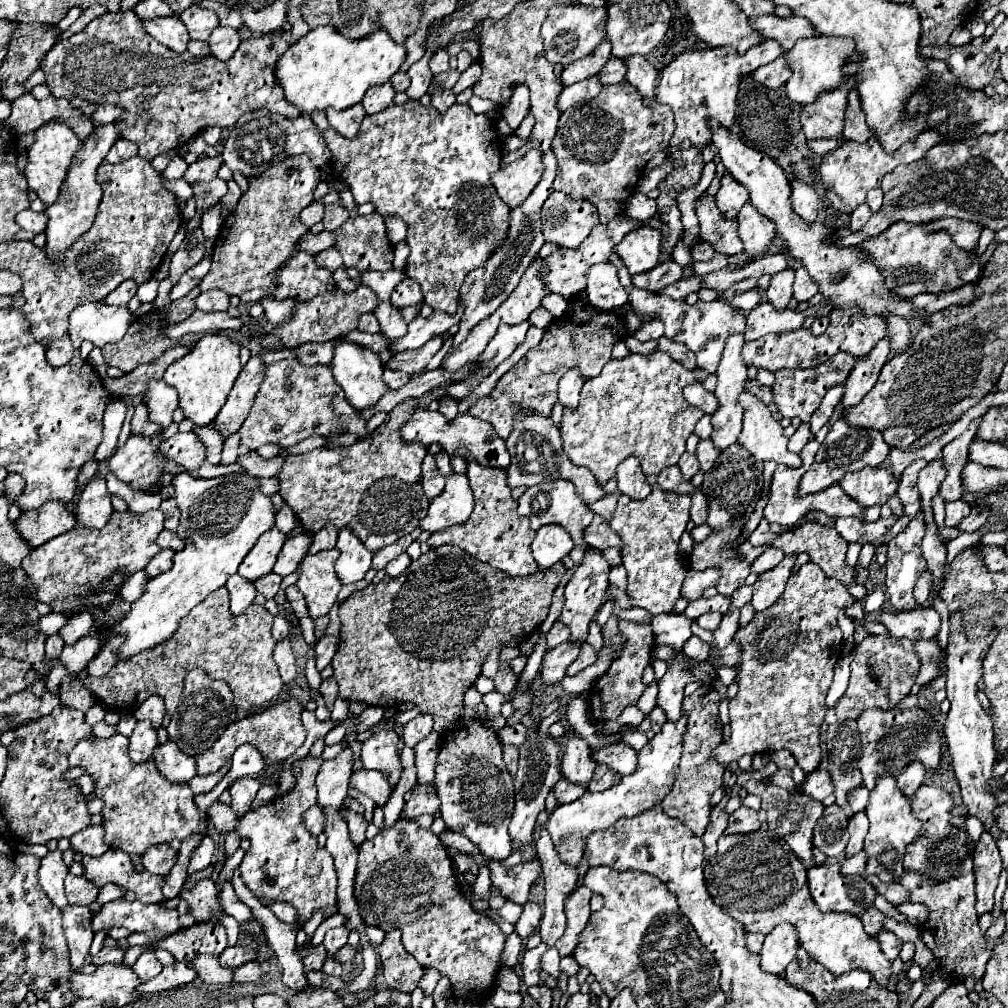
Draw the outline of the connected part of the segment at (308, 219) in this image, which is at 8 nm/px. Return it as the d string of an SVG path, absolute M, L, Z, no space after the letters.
M312 203L312 205L308 205L304 211L302 211L302 215L300 215L300 221L310 229L312 225L316 225L318 221L322 221L322 215L324 215L324 205L320 205L320 203Z

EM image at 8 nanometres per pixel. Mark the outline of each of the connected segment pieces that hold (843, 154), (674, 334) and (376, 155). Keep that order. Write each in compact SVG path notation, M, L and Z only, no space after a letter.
M926 131L926 135L920 135L916 141L908 141L904 143L896 153L886 153L882 149L882 145L878 143L878 139L868 139L866 143L850 143L844 141L838 149L830 151L828 155L824 155L822 163L820 163L820 179L826 187L826 197L830 199L830 203L842 211L842 213L850 213L854 211L858 205L862 205L866 201L866 193L870 189L880 187L882 179L886 173L890 173L892 169L896 169L900 163L912 163L918 161L926 155L926 151L930 147L934 147L936 143L940 143L944 139L944 135L940 131Z
M618 253L610 255L608 263L612 263L618 269L618 277L620 277L620 281L628 293L628 299L630 299L630 305L634 307L634 313L638 317L658 317L666 325L664 337L678 341L678 343L684 343L696 355L698 369L702 369L706 373L714 373L718 369L720 359L722 359L726 339L730 335L734 335L734 331L744 331L746 317L724 299L718 299L712 303L698 301L694 305L688 305L686 301L674 301L666 295L656 295L656 293L650 293L646 289L638 289L632 285L632 277L630 277L630 273L628 273L628 269L622 263Z
M406 101L404 105L394 105L392 103L390 107L380 111L378 115L366 115L362 125L360 125L360 133L358 133L356 139L346 139L340 133L336 133L334 129L324 129L322 137L326 141L326 147L332 153L332 169L334 169L336 179L348 183L350 191L354 193L356 203L372 203L374 209L382 217L394 217L396 215L396 217L400 217L406 223L406 227L408 227L406 243L410 247L410 257L408 257L408 263L406 263L406 275L422 285L422 293L424 293L424 303L426 305L430 305L434 311L444 311L444 313L452 315L454 309L458 307L458 289L462 285L462 277L466 277L472 269L476 269L482 263L486 263L486 259L492 255L494 247L506 235L506 227L508 227L510 207L498 197L498 193L494 191L494 185L490 183L490 173L500 169L500 161L502 161L502 139L498 137L498 131L496 131L496 117L476 115L468 105L452 105L442 115L434 107L420 105L420 101Z

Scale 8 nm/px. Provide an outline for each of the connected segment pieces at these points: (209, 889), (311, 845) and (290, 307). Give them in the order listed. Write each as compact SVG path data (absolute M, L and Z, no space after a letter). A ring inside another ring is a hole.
M202 879L194 889L184 889L180 893L182 899L188 901L192 915L198 917L202 923L216 923L222 907L218 903L218 891L212 879Z
M304 757L294 761L294 787L284 793L282 797L272 799L270 803L246 813L240 821L234 817L234 811L228 805L222 805L220 801L212 803L206 809L206 815L212 819L214 827L220 833L228 833L238 829L240 835L250 839L250 847L246 851L246 857L240 865L240 875L246 883L246 887L262 899L274 899L274 901L286 901L290 903L300 917L300 925L312 917L314 911L332 911L336 907L336 885L338 877L334 871L334 861L330 853L322 847L318 847L316 837L308 833L308 829L302 823L304 811L308 811L312 805L316 805L316 775L322 765L322 757Z
M266 297L264 301L260 301L264 305L264 311L266 311L266 319L272 327L278 327L282 325L286 319L290 319L294 313L294 305L296 301L294 299L286 299L286 301L276 301L272 297Z

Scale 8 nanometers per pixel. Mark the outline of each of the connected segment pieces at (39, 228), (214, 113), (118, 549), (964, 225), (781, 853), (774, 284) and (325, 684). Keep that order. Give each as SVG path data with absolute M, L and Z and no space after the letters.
M24 209L16 215L16 223L20 225L20 229L24 231L32 231L32 233L42 233L48 225L48 217L46 213L36 213L32 209Z
M134 11L126 13L106 13L94 19L84 31L72 35L70 39L58 41L52 51L42 59L40 67L46 73L45 83L56 99L74 99L80 97L88 103L112 103L122 109L122 117L118 129L122 137L136 143L140 155L152 161L156 155L176 149L182 143L188 143L194 135L204 131L206 127L234 127L236 121L254 109L268 109L272 113L280 113L288 119L298 117L298 109L292 103L286 103L282 89L274 83L274 67L282 53L290 47L290 33L272 33L256 39L242 41L238 51L230 61L218 61L212 55L194 57L192 53L174 53L166 45L158 43L142 29L142 21Z
M160 509L146 513L114 511L106 527L102 527L100 531L76 525L68 533L50 539L38 549L32 549L22 567L34 579L38 599L48 603L54 613L62 613L70 619L80 611L108 611L108 605L90 605L84 599L88 595L102 593L104 581L112 579L114 573L124 573L126 577L130 577L136 571L142 571L148 561L160 551L156 539L162 531L162 523L164 515Z
M946 217L946 219L938 219L934 223L924 223L924 231L926 233L934 233L934 231L946 231L952 241L962 247L964 251L970 251L980 237L980 225L964 221L964 219L954 219L954 217Z
M762 829L746 835L722 835L714 859L704 865L704 879L714 903L742 923L746 933L768 935L780 921L792 923L798 931L800 947L830 973L842 975L852 969L862 969L868 971L880 987L886 987L890 961L880 951L878 941L866 935L858 917L850 913L818 911L816 903L810 899L806 865L786 843L782 843L782 839L776 839Z
M786 269L782 273L772 275L770 287L766 289L766 297L776 309L786 309L786 305L792 297L792 283L794 283L794 271L792 269Z
M330 677L330 679L324 679L324 681L322 681L320 693L322 693L327 709L331 711L334 702L338 699L338 685L334 683L334 677Z

